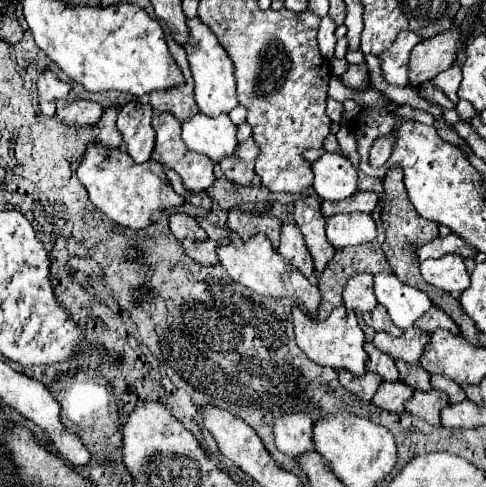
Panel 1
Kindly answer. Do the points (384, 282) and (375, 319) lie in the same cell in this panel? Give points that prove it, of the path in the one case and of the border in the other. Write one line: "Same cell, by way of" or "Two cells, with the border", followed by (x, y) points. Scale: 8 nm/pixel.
Two cells, with the border (378, 304), (384, 305), (384, 308), (386, 308), (388, 316), (391, 316), (393, 323), (395, 323), (397, 327), (400, 327), (404, 332)

